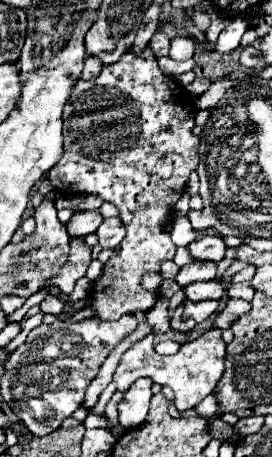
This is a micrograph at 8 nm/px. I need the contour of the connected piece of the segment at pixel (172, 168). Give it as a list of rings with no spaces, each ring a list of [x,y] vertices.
[[[147,46],[141,54],[135,54],[133,50],[127,50],[115,64],[103,66],[103,68],[101,68],[101,74],[99,74],[97,78],[93,78],[93,80],[77,80],[77,84],[75,84],[73,90],[71,90],[71,98],[69,98],[67,106],[69,106],[69,108],[89,108],[89,110],[83,112],[83,114],[73,114],[73,116],[69,116],[69,118],[63,122],[63,124],[65,124],[65,130],[63,130],[63,148],[65,148],[65,152],[63,152],[61,160],[47,172],[47,180],[51,182],[51,186],[53,186],[55,190],[69,190],[69,192],[73,192],[73,194],[95,194],[95,196],[103,198],[105,202],[115,204],[117,210],[119,210],[119,218],[121,218],[121,222],[123,222],[123,226],[125,226],[125,230],[127,230],[127,234],[125,234],[121,246],[119,246],[119,248],[113,252],[113,256],[103,264],[103,274],[101,274],[101,276],[93,282],[93,286],[91,286],[89,308],[95,310],[95,316],[97,316],[97,318],[107,320],[107,322],[109,322],[109,320],[119,320],[123,314],[135,314],[135,312],[139,312],[139,310],[141,310],[141,312],[147,312],[147,310],[151,310],[153,304],[159,300],[159,292],[149,292],[149,290],[145,290],[145,288],[141,286],[141,278],[143,278],[145,274],[149,274],[149,272],[159,272],[163,260],[173,260],[173,256],[175,256],[175,244],[171,242],[171,236],[169,236],[169,232],[165,230],[165,222],[167,222],[169,216],[171,216],[171,208],[175,208],[177,200],[183,196],[185,184],[187,184],[187,180],[189,180],[189,174],[191,174],[191,172],[197,168],[197,164],[199,164],[199,152],[197,152],[197,148],[199,148],[199,138],[191,134],[191,130],[193,130],[193,126],[195,126],[195,118],[193,118],[193,116],[195,116],[195,108],[191,106],[189,96],[179,88],[179,82],[177,82],[175,78],[165,76],[165,74],[161,72],[161,68],[159,68],[159,64],[157,64],[157,58],[155,58],[155,54],[151,52],[149,46]]]

